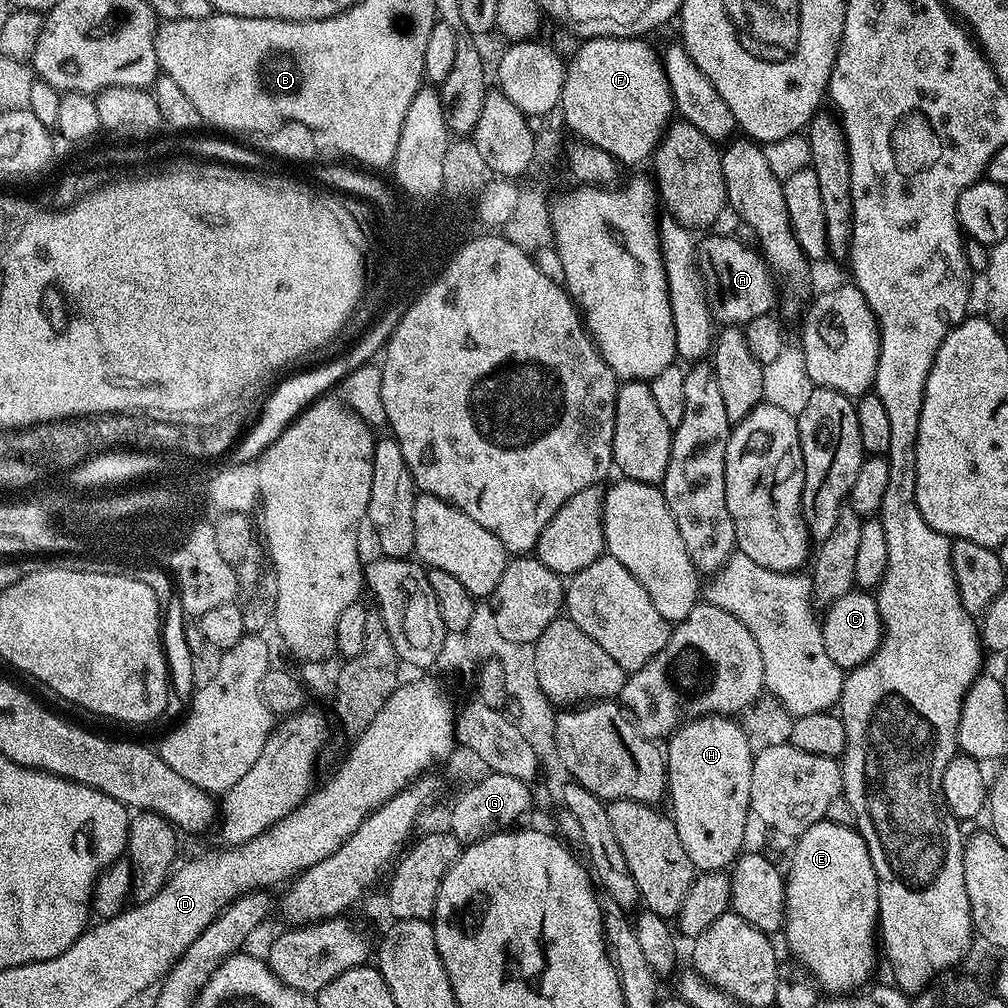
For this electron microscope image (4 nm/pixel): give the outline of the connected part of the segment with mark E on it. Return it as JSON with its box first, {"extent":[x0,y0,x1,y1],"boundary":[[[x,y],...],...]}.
{"extent":[782,820,878,994],"boundary":[[[819,820],[795,837],[792,861],[786,868],[784,883],[784,926],[782,937],[792,951],[791,959],[799,964],[817,985],[828,994],[857,991],[873,979],[878,956],[878,878],[870,862],[870,850],[855,827]]]}

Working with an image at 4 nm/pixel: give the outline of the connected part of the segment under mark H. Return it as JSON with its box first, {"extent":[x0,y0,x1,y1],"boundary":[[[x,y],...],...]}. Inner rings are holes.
{"extent":[666,714,753,873],"boundary":[[[713,714],[697,716],[680,725],[672,733],[666,747],[666,771],[668,774],[667,799],[672,799],[670,815],[678,830],[682,850],[690,858],[697,873],[724,872],[731,869],[740,855],[744,844],[744,827],[750,821],[750,774],[752,773],[753,750],[747,744],[747,734],[743,723],[732,716]]]}

